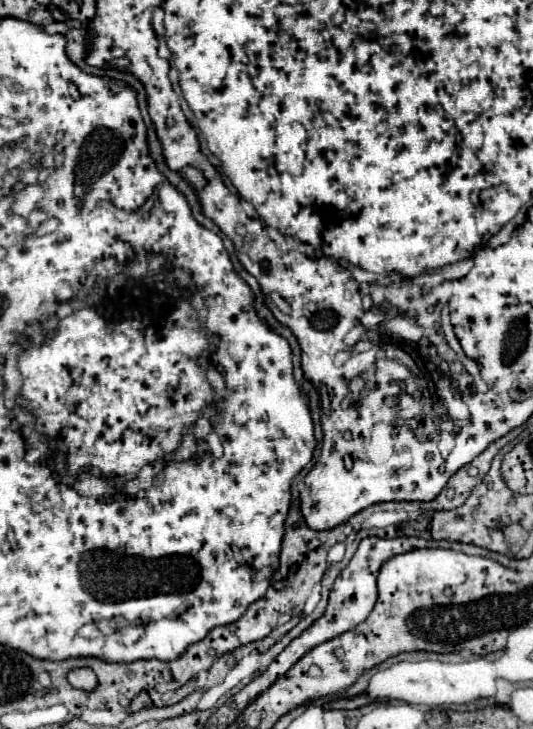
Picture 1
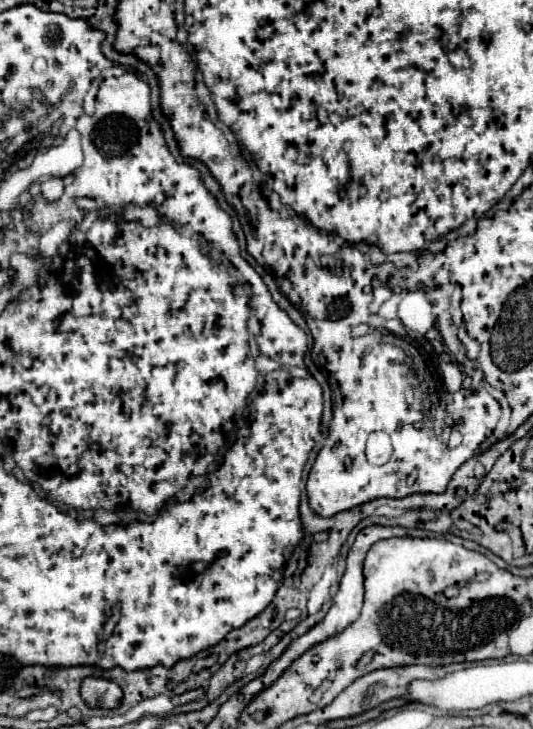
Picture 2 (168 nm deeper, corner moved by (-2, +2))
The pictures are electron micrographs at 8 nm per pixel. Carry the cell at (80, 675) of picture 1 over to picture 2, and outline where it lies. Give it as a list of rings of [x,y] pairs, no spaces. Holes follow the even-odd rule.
[[[85,677],[81,683],[81,697],[89,707],[117,707],[121,701],[121,687],[113,681],[107,679],[95,679],[95,677]]]

